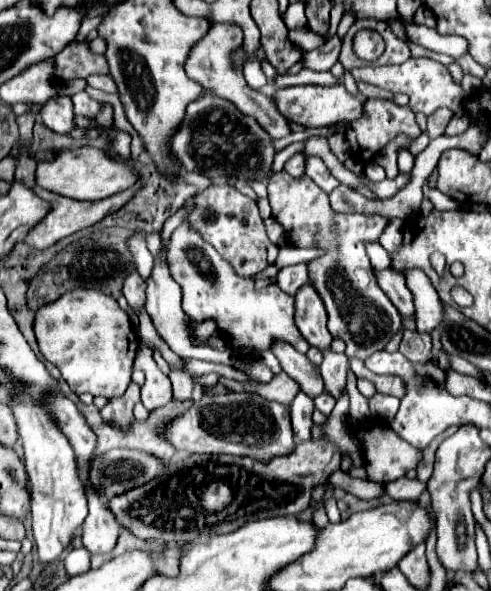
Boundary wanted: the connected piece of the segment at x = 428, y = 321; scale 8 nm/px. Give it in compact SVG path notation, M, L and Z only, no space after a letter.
M408 270L406 286L414 294L416 302L416 330L432 332L444 320L444 306L422 270Z

